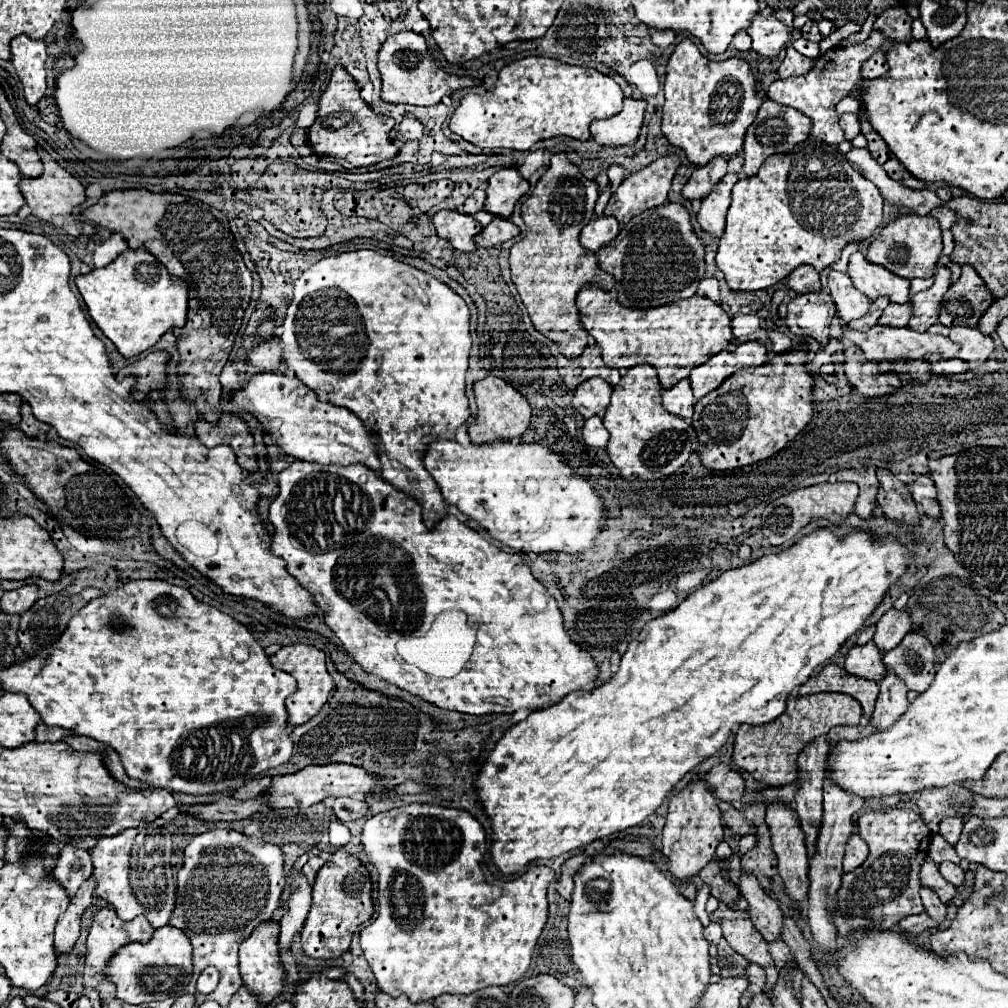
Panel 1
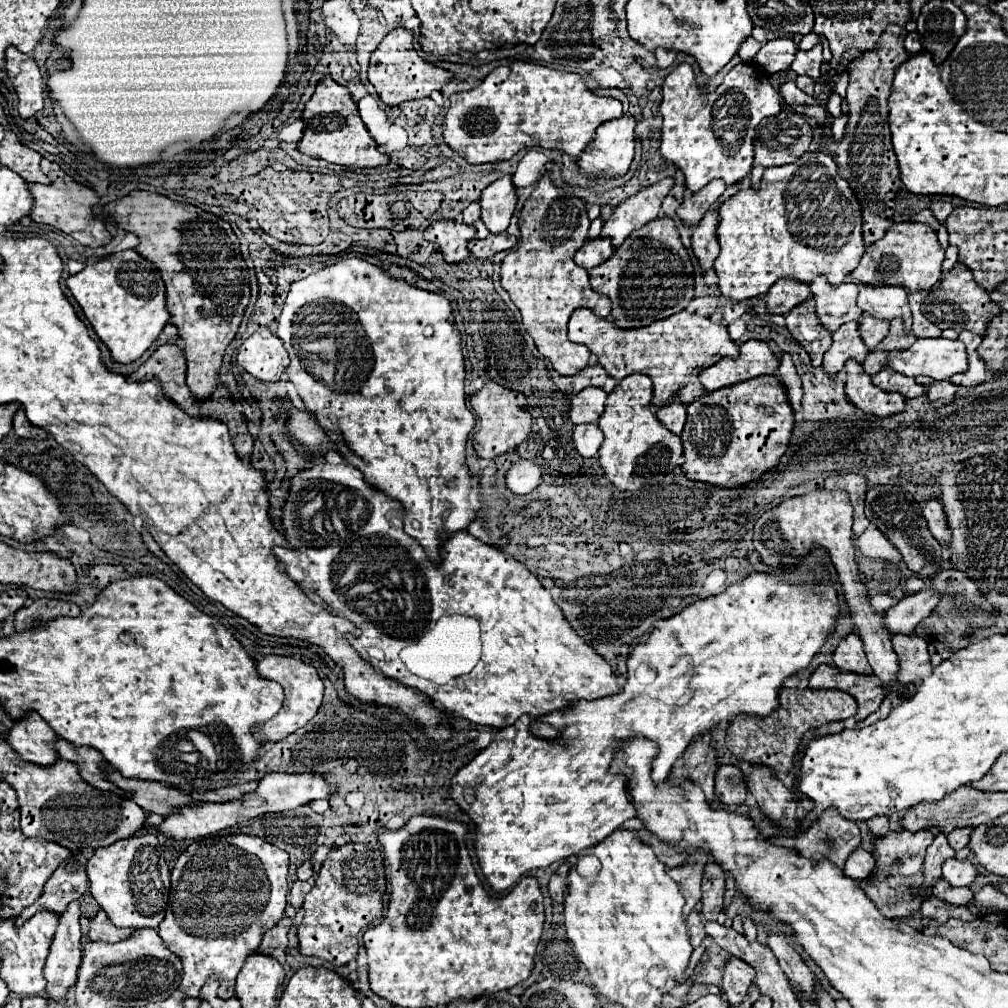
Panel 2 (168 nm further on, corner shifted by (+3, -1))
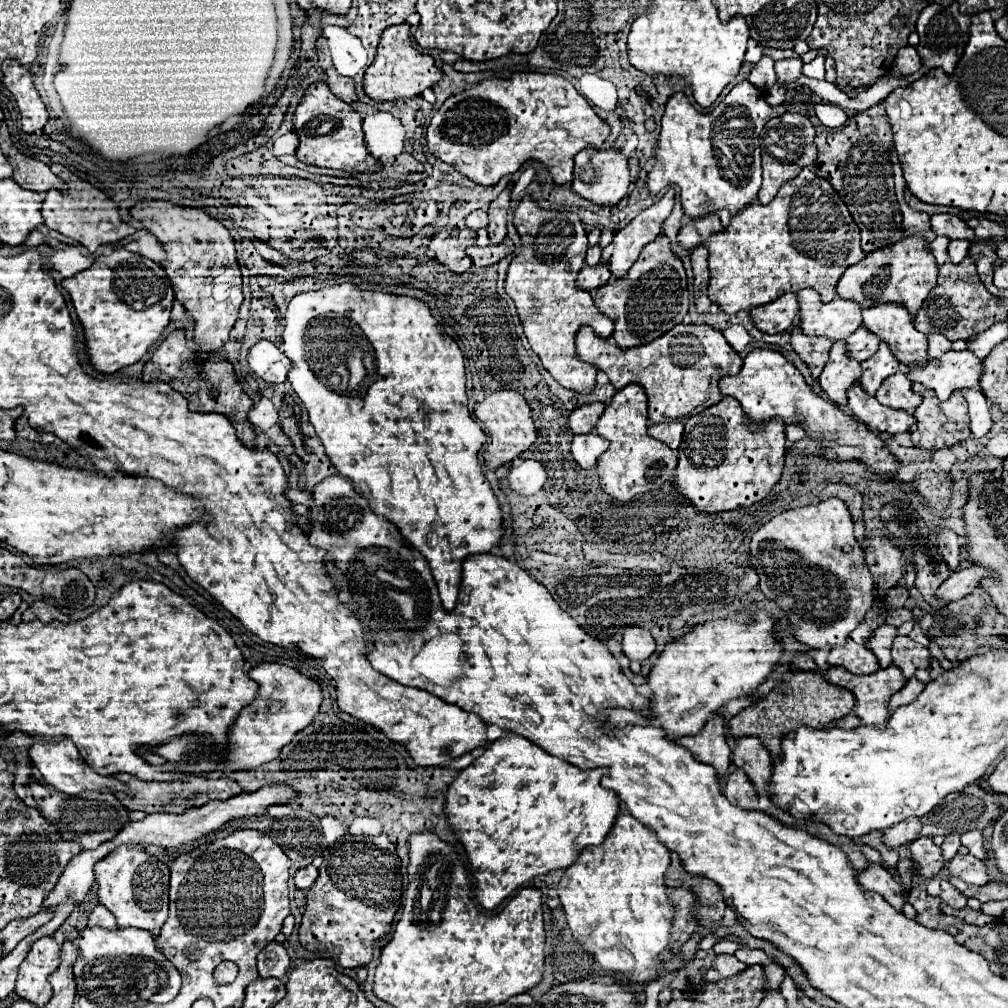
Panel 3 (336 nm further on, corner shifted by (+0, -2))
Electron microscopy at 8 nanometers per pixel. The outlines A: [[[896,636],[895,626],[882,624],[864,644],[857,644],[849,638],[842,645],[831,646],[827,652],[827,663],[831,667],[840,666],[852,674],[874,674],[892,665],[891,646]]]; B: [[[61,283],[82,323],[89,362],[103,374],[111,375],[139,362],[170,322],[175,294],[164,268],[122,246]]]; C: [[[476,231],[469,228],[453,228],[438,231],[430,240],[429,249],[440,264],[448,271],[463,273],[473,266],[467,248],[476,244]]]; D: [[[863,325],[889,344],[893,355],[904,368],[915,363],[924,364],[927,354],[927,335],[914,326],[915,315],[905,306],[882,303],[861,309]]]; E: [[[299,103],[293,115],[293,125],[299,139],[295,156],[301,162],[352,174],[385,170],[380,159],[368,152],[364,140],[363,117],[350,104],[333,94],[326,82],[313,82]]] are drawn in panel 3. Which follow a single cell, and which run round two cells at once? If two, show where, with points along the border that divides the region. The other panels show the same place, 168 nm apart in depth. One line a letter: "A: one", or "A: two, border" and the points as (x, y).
A: two, border (863, 644), (873, 653), (881, 668)
B: one
C: one
D: one
E: one

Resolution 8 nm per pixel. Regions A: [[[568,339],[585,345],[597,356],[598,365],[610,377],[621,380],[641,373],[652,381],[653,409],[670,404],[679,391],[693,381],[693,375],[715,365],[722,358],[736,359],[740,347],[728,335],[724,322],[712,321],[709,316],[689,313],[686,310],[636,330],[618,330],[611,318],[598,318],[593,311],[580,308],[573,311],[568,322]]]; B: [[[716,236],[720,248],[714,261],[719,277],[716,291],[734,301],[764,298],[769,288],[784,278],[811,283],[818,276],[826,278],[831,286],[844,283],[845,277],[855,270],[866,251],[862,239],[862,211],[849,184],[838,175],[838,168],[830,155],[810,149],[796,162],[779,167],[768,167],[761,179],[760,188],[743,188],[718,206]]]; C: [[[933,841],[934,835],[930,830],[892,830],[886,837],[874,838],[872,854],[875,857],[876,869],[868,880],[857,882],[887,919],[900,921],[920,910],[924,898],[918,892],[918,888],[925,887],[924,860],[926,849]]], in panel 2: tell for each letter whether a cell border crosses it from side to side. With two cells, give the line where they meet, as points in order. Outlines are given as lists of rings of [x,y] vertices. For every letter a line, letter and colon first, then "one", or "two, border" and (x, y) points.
A: one
B: one
C: one

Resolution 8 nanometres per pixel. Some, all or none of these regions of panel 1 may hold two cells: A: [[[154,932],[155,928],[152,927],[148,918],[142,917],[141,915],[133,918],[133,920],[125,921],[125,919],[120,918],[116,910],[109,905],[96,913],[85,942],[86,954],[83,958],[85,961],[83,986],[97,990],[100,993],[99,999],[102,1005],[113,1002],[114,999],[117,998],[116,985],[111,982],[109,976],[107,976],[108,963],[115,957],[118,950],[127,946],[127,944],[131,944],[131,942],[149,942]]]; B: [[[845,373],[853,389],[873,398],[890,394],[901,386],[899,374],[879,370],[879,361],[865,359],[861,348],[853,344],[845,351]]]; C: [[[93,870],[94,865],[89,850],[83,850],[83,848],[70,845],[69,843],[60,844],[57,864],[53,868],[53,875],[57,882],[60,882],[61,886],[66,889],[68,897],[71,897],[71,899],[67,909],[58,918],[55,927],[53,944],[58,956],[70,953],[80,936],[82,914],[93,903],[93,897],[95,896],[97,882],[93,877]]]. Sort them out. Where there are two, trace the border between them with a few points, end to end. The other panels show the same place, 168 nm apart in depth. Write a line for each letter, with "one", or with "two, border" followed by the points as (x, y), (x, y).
A: one
B: one
C: two, border (92, 876), (90, 875), (71, 897)

